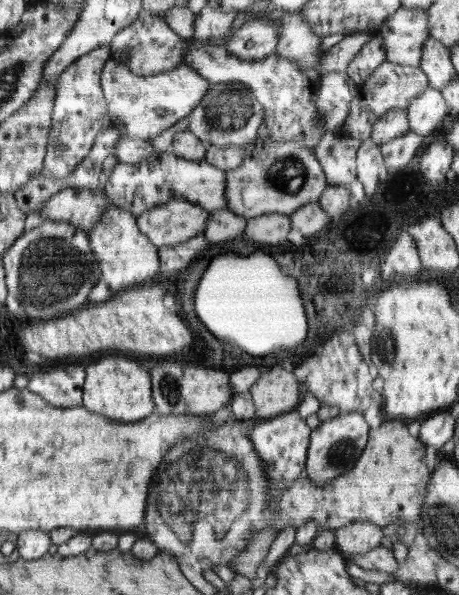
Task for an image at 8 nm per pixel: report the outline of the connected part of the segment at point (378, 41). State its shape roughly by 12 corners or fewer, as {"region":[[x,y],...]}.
{"region":[[371,36],[345,72],[360,87],[384,61],[383,38]]}

